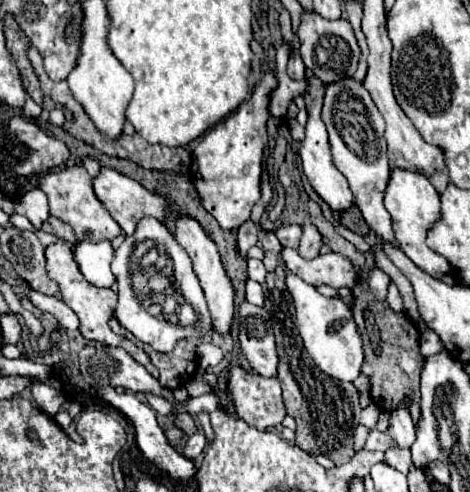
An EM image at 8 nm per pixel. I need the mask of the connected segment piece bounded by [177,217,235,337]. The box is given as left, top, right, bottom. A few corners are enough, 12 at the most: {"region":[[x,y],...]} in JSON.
{"region":[[191,217],[177,221],[213,319],[227,337],[235,291],[215,243]]}

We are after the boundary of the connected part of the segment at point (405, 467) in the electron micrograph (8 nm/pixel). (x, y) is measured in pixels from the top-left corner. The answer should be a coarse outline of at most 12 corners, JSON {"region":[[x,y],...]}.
{"region":[[397,449],[385,451],[385,463],[407,475],[413,467],[411,451]]}

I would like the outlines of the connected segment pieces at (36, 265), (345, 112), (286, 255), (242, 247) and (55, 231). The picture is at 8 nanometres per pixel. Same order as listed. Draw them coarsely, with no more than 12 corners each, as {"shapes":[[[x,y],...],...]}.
{"shapes":[[[7,225],[1,251],[33,289],[53,297],[45,245],[33,231]],[[353,79],[325,87],[337,169],[371,231],[399,247],[383,205],[385,121]],[[283,249],[285,267],[315,287],[351,289],[353,265],[327,253],[311,261]],[[251,219],[239,227],[239,253],[257,243],[257,227]],[[57,217],[43,223],[43,231],[77,243],[73,229]]]}

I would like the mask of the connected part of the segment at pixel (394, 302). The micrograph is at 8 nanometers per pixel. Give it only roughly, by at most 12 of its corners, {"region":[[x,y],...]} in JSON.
{"region":[[395,283],[389,285],[387,303],[403,311],[403,297]]}

